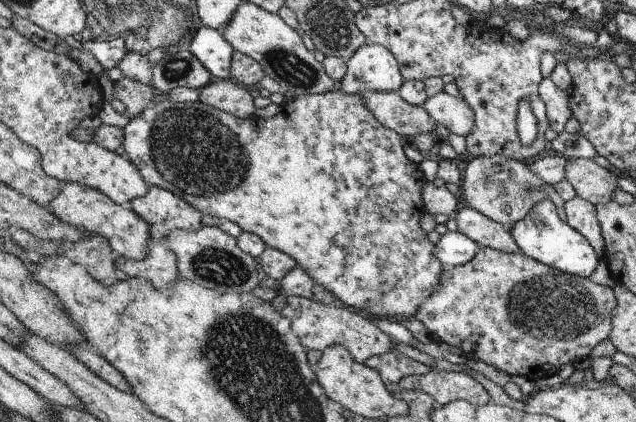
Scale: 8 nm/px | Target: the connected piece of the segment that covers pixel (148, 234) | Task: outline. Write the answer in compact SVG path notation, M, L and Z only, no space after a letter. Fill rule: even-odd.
M66 182L62 192L50 203L49 209L61 221L108 239L118 257L142 260L150 256L150 243L153 241L150 222L129 206L114 202L98 189L77 182Z

